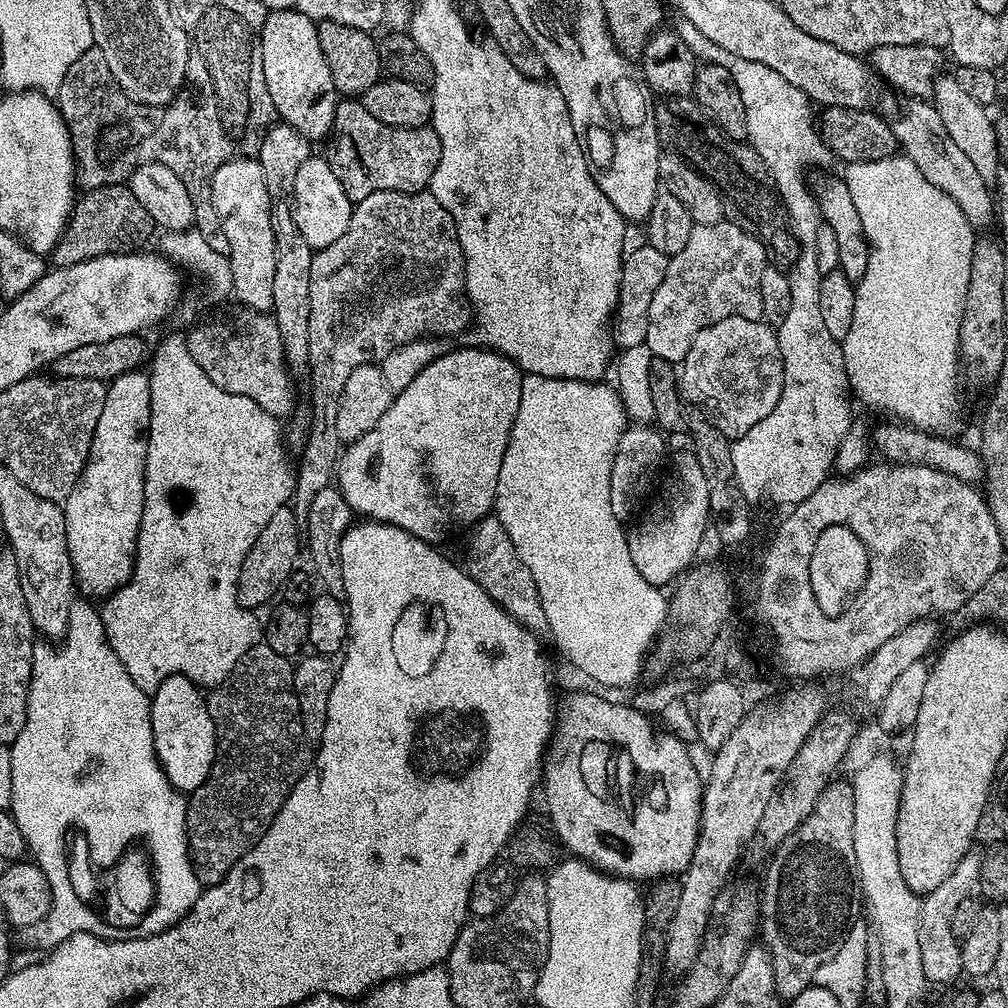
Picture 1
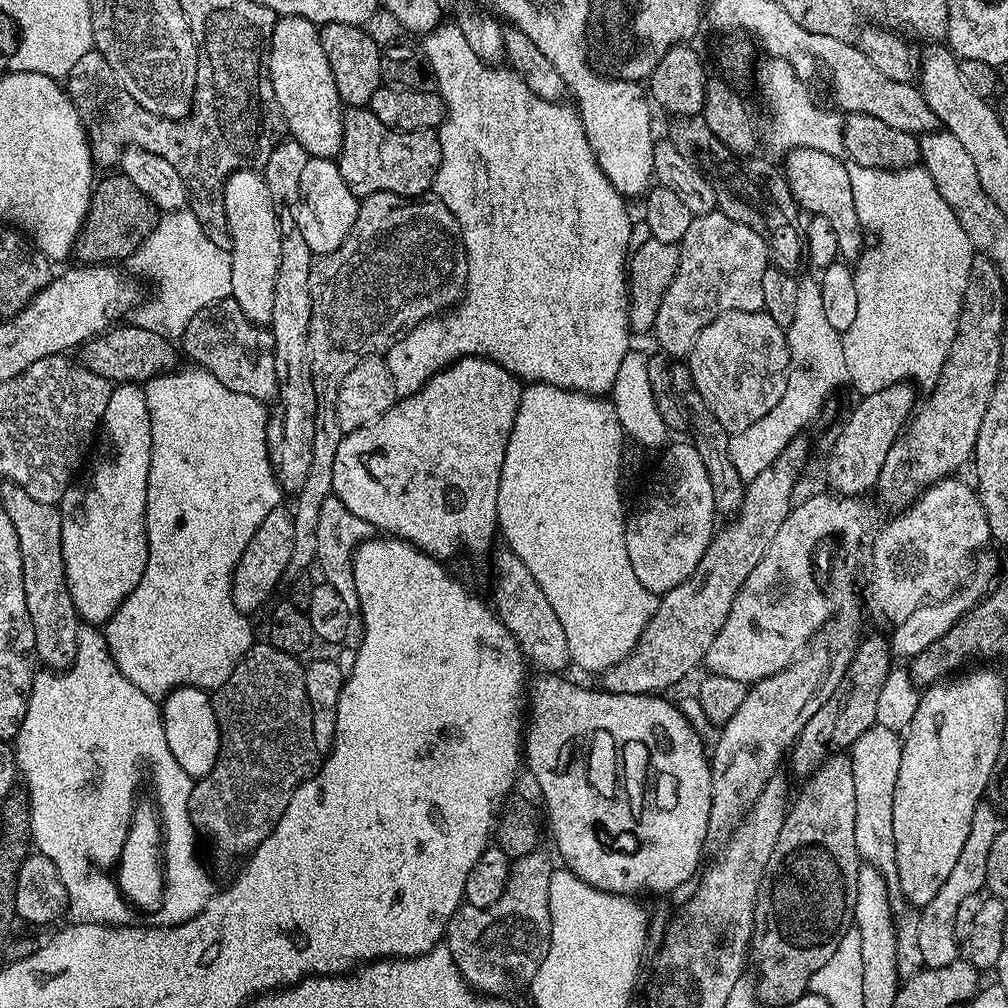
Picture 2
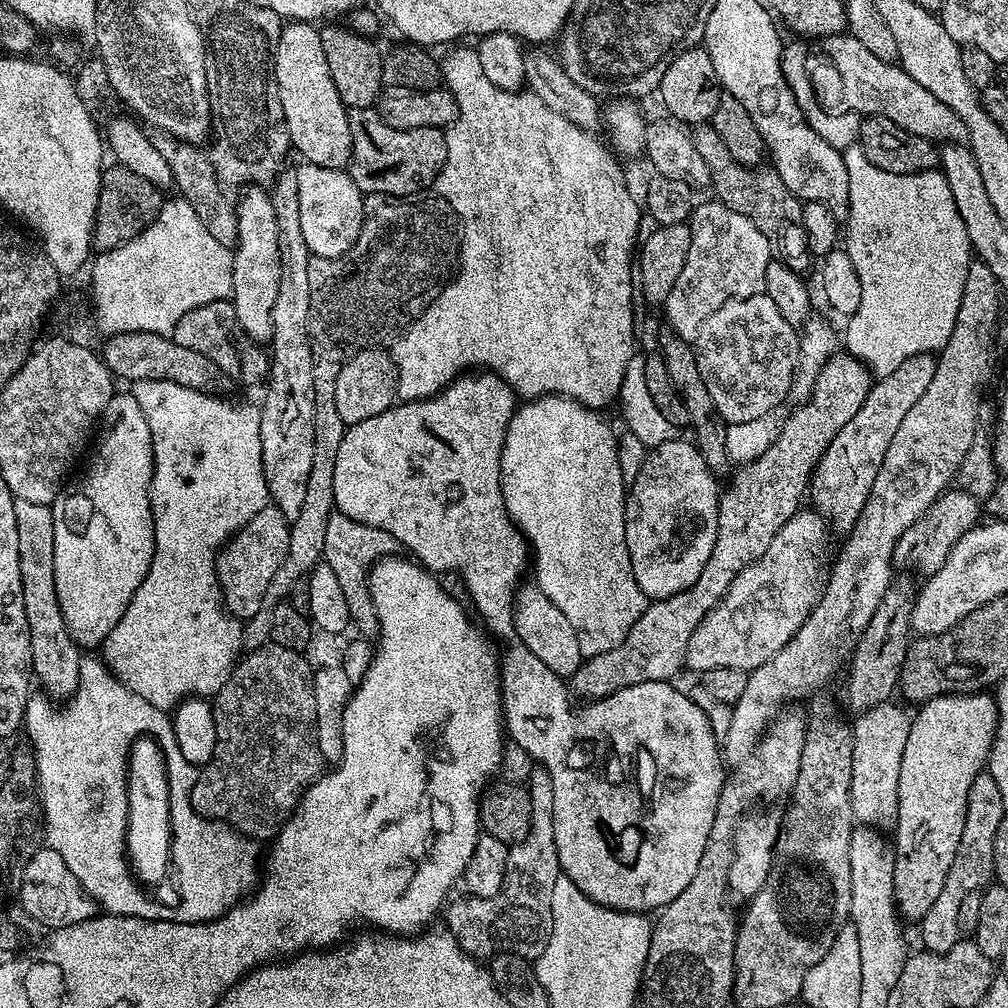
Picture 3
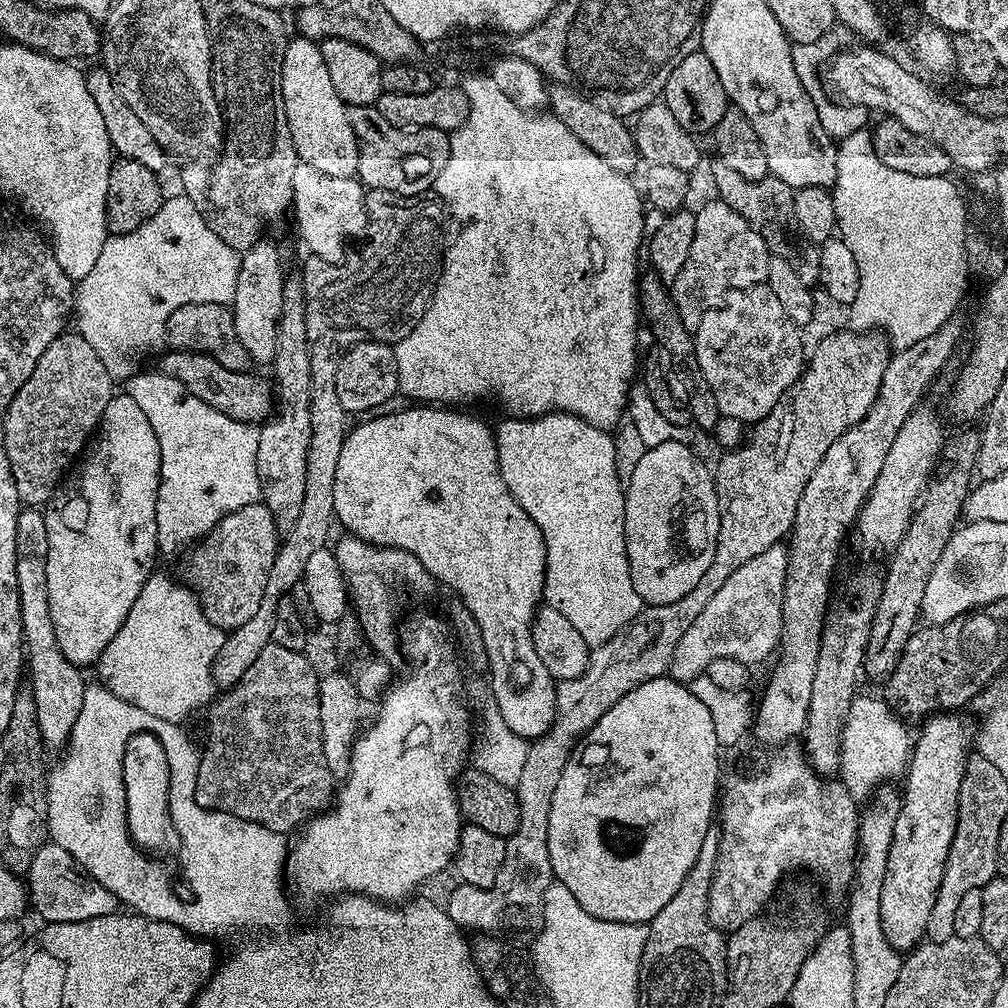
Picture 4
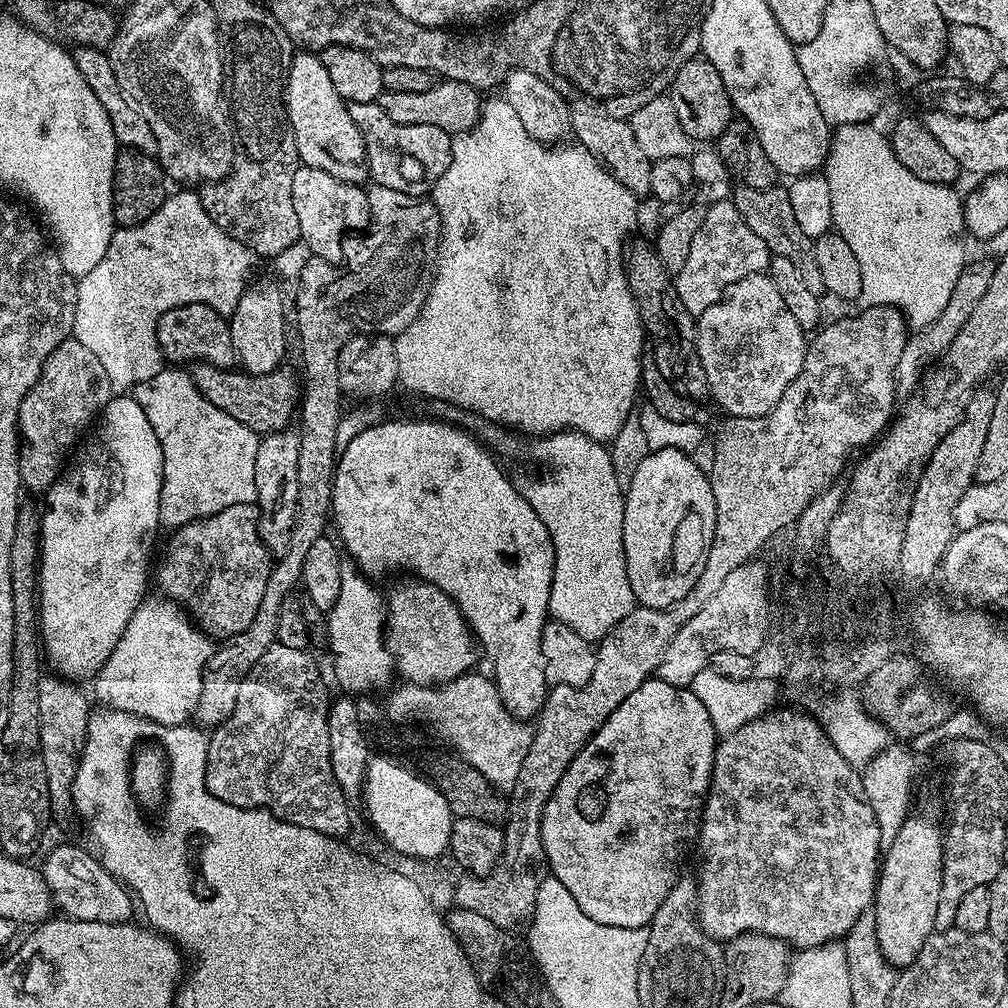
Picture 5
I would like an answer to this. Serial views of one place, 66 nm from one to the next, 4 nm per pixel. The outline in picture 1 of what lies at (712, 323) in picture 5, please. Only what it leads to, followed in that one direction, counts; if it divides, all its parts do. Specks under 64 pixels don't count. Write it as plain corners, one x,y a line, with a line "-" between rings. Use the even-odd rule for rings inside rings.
737,316
706,326
690,342
690,350
678,368
678,379
685,401
697,404
724,436
746,434
774,410
782,394
783,362
777,329
763,319

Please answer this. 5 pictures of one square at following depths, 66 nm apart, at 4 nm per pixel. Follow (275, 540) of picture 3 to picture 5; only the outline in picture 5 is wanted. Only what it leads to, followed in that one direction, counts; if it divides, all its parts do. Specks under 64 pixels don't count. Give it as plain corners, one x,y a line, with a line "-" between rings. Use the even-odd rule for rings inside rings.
255,503
230,506
213,516
183,524
169,536
172,537
164,548
164,557
154,568
154,584
160,587
159,595
183,606
196,627
213,641
223,642
234,634
245,632
254,622
254,614
258,614
258,605
262,603
262,594
266,594
266,582
274,563
260,537
260,509

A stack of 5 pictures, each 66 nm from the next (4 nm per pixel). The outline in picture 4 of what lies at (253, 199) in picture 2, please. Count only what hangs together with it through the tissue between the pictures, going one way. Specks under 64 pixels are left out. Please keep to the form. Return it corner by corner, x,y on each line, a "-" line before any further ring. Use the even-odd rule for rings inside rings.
267,238
257,240
256,245
247,249
240,257
238,282
230,305
234,334
238,334
238,342
246,346
249,361
256,363
257,360
264,366
271,365
276,356
285,275
286,269
280,265
280,252

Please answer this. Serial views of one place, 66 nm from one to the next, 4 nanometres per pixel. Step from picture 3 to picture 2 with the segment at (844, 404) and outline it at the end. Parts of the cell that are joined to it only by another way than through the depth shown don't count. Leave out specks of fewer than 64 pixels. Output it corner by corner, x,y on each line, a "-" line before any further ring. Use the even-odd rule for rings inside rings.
804,438
791,440
770,466
747,481
740,511
725,523
728,524
725,528
723,525
713,535
691,578
659,597
654,614
646,630
642,630
634,650
630,650
624,660
604,669
603,691
660,694
665,691
663,688
678,683
687,672
703,665
704,656
726,622
726,614
730,614
730,606
742,582
746,582
746,578
750,578
750,570
762,562
774,534
778,534
782,522
786,522
788,513
792,511
796,475
803,470
807,460
808,444

